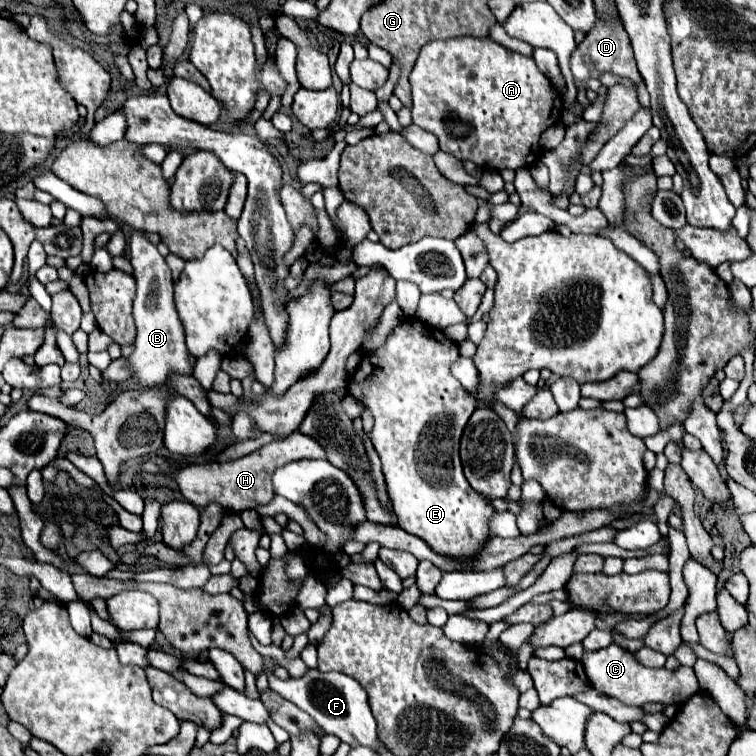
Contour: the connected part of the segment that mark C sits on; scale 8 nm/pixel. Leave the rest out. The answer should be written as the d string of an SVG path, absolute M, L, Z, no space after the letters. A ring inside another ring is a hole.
M609 645L605 649L585 653L581 663L585 667L585 673L587 673L593 689L597 689L599 693L609 695L629 707L641 707L645 703L679 705L679 701L683 701L699 691L699 683L697 683L693 667L681 665L675 671L669 671L665 667L651 669L651 667L645 667L643 663L639 663L631 651L621 649L617 645Z

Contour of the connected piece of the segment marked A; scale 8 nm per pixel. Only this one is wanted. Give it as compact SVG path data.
M489 37L429 41L415 61L409 83L413 93L413 123L433 133L439 139L441 151L451 153L459 161L469 159L483 169L503 171L533 167L545 153L539 147L541 135L545 129L559 123L563 113L563 99L553 89L549 79L539 73L535 61L491 41Z

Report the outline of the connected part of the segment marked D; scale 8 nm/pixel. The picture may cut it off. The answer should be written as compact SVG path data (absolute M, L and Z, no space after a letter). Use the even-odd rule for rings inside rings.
M597 15L595 27L585 35L585 39L583 39L583 41L577 45L577 49L571 53L569 69L571 69L571 73L573 73L573 79L583 85L583 87L577 89L577 101L583 103L583 105L589 105L587 95L585 95L585 91L587 91L587 89L585 89L585 87L587 87L587 81L589 81L589 79L599 79L599 77L605 75L605 73L613 73L613 75L619 75L619 77L629 77L629 79L633 79L637 86L640 104L643 107L651 107L649 93L641 75L637 73L637 67L635 67L631 41L629 41L629 37L627 37L625 29L615 21L613 15L607 17L607 19L603 19L603 17Z

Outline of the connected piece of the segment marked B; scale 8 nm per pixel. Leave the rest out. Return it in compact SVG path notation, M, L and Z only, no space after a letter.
M133 231L129 237L129 261L133 265L133 277L137 281L137 297L133 301L133 317L137 323L137 339L133 343L135 351L129 357L133 379L143 387L163 385L169 373L191 373L187 361L187 345L183 325L179 321L175 301L173 301L173 281L171 269L167 267L163 255L157 251L145 231Z

